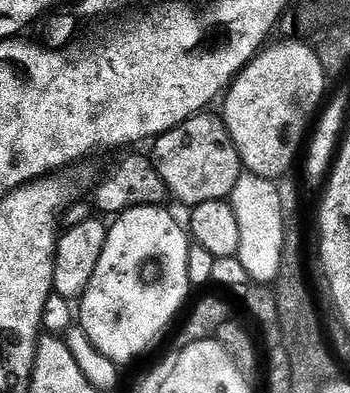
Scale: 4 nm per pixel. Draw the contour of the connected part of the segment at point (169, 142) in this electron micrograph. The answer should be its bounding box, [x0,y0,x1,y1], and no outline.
[153,112,245,208]

